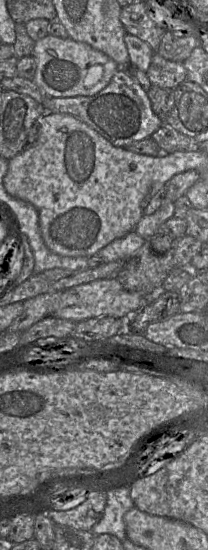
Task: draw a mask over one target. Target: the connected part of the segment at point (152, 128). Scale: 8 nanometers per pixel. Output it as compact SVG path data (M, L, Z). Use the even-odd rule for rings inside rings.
M119 68L108 85L95 95L47 97L42 105L46 113L64 113L76 117L117 147L126 147L149 138L163 125L162 119L152 109L147 92L125 68Z

